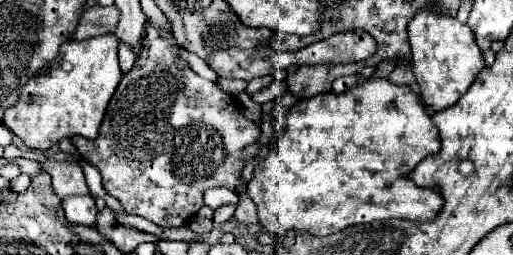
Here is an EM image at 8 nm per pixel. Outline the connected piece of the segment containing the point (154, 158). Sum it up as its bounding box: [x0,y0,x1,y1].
[70,21,260,227]

